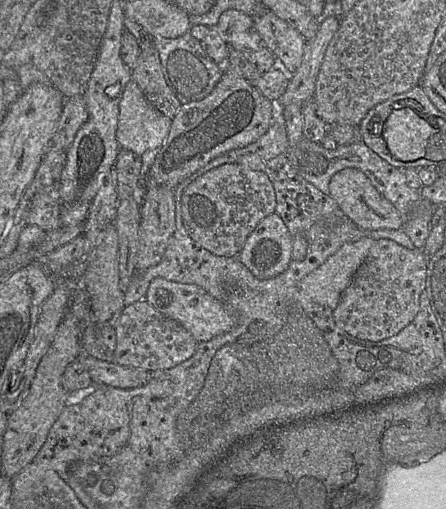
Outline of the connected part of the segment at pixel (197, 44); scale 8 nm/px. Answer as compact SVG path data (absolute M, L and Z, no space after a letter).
M189 32L172 39L154 37L153 42L159 53L166 83L182 105L204 99L221 79L225 65L212 61L203 50L201 41L192 37Z

